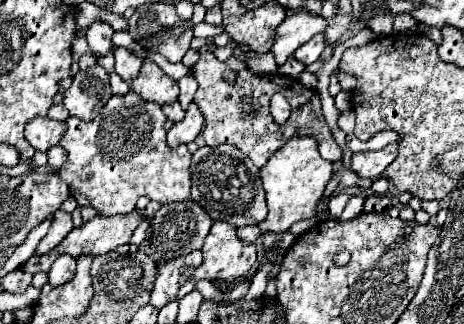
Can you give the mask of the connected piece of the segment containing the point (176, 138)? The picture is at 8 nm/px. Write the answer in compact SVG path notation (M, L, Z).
M191 104L189 110L187 110L187 114L185 114L185 118L179 120L179 122L175 122L171 126L171 130L167 132L167 144L173 146L173 148L177 148L181 144L193 142L197 138L199 130L201 130L201 126L203 126L203 114L197 108L197 104Z

